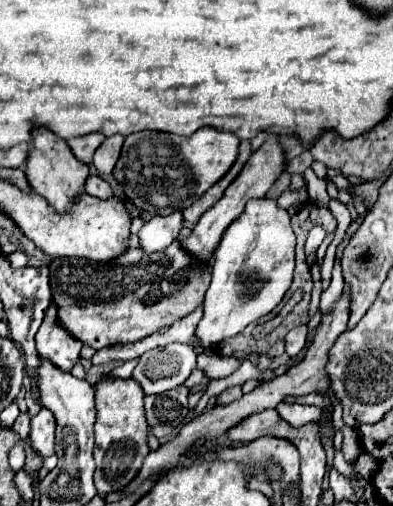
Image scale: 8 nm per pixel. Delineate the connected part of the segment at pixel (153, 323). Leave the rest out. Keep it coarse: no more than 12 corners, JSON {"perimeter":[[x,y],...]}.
{"perimeter":[[180,240],[112,262],[56,258],[60,324],[96,350],[202,304]]}

